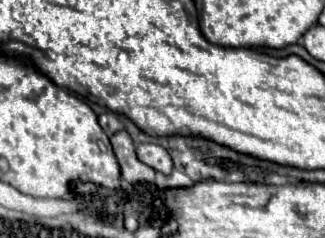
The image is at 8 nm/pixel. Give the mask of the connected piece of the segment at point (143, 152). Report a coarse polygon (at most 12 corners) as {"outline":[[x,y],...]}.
{"outline":[[138,144],[144,164],[162,174],[172,172],[172,158],[158,144]]}

